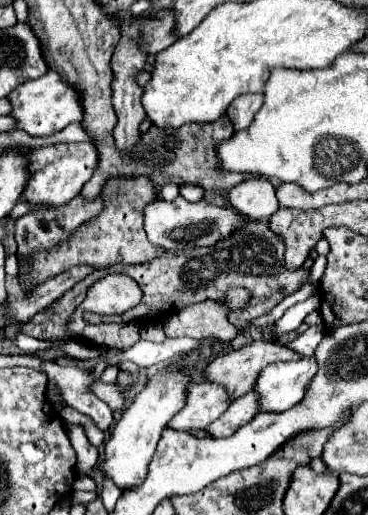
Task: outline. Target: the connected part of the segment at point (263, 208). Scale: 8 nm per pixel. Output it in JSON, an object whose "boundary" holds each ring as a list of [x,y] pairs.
{"boundary":[[[261,178],[245,180],[243,184],[235,186],[227,198],[233,208],[253,220],[269,220],[269,216],[279,208],[273,184]]]}

